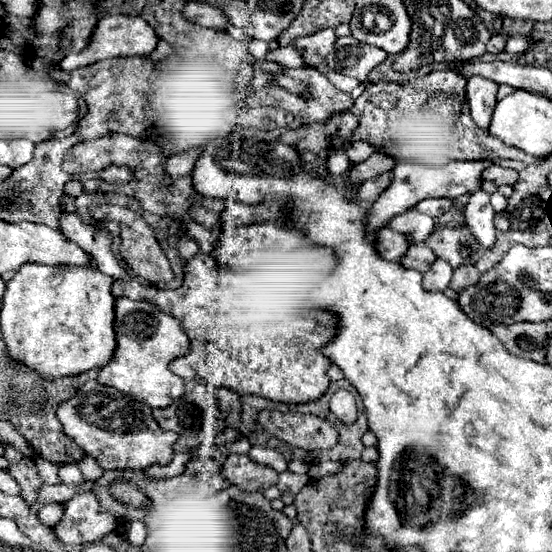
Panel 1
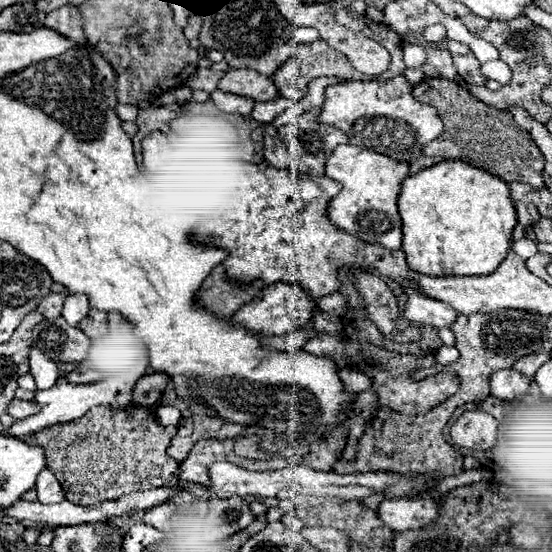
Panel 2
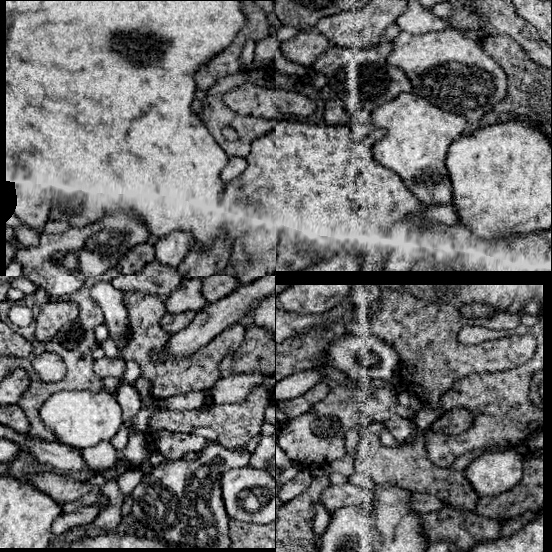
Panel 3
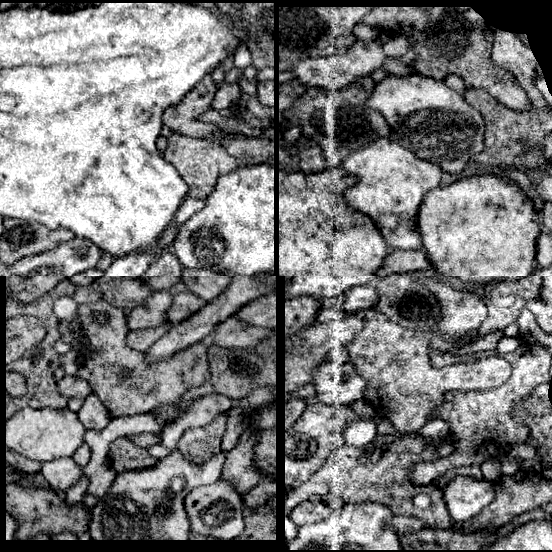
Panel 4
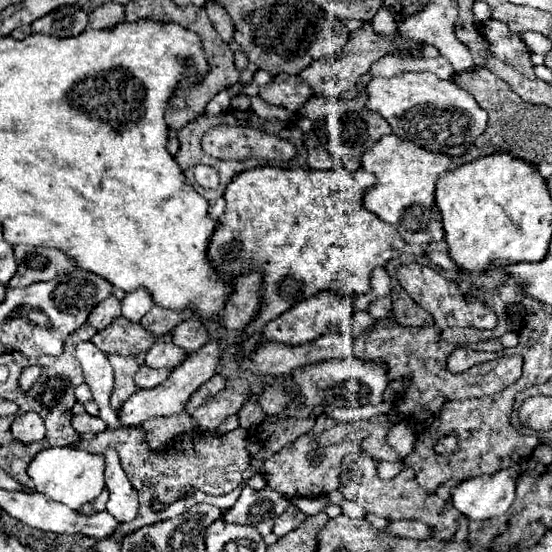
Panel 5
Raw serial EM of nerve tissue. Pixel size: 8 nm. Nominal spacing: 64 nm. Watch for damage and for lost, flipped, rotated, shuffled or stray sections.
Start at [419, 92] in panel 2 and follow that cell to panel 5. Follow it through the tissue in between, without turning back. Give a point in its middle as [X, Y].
[528, 132]

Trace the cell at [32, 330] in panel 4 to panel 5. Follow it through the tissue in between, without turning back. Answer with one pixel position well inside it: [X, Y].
[30, 374]

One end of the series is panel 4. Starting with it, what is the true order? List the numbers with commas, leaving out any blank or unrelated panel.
4, 3, 5, 1, 2

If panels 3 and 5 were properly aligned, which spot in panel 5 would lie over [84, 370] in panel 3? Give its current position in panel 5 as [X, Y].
[65, 426]

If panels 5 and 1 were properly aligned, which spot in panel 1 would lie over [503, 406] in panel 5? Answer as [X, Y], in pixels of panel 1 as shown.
[87, 123]

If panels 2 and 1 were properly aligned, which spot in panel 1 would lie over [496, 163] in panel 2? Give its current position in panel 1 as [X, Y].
[9, 373]

